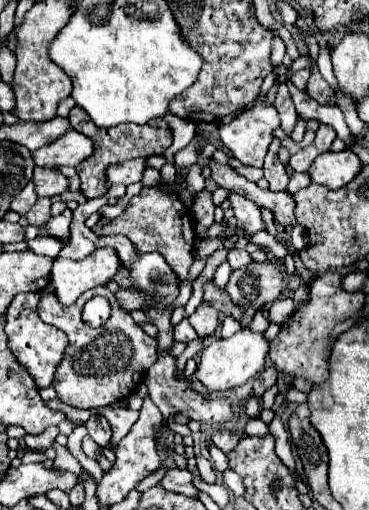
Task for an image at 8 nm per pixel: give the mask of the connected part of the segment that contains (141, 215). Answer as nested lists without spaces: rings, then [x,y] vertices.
[[[154,186],[144,188],[138,196],[130,198],[126,210],[118,218],[114,220],[100,218],[100,222],[92,228],[92,232],[98,236],[122,234],[128,240],[132,240],[136,252],[160,252],[168,262],[168,266],[176,272],[176,276],[180,276],[180,284],[188,280],[188,268],[194,262],[192,250],[194,250],[196,232],[192,228],[192,218],[178,200],[178,196],[164,196]]]

